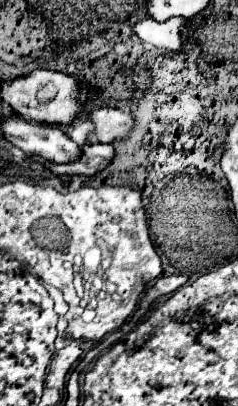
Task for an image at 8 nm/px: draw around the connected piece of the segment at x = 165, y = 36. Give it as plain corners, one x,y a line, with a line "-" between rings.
183,17
167,19
167,21
153,21
153,19
141,19
131,29
133,33
145,43
153,47
163,47
167,51
181,51
183,49

